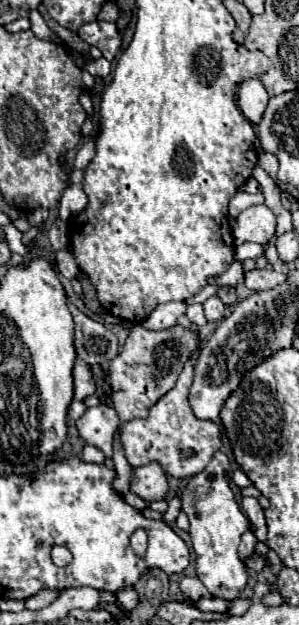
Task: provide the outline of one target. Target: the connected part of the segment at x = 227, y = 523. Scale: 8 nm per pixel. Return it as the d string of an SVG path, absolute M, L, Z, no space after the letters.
M216 452L212 462L196 476L192 476L182 494L182 510L188 514L190 520L190 542L196 552L196 576L208 588L208 592L216 598L238 598L238 592L246 586L248 572L244 562L238 558L238 544L240 536L250 528L250 520L240 510L236 496L228 482L230 460L224 452Z

